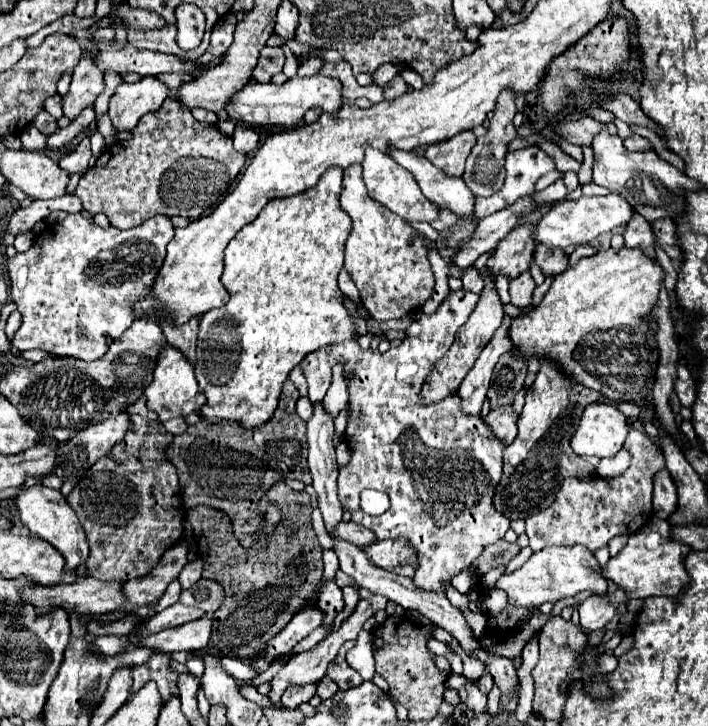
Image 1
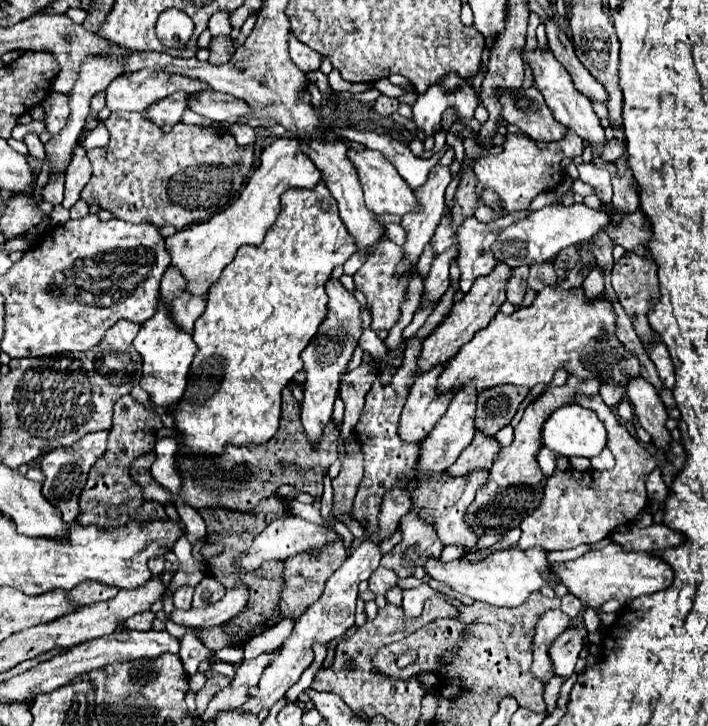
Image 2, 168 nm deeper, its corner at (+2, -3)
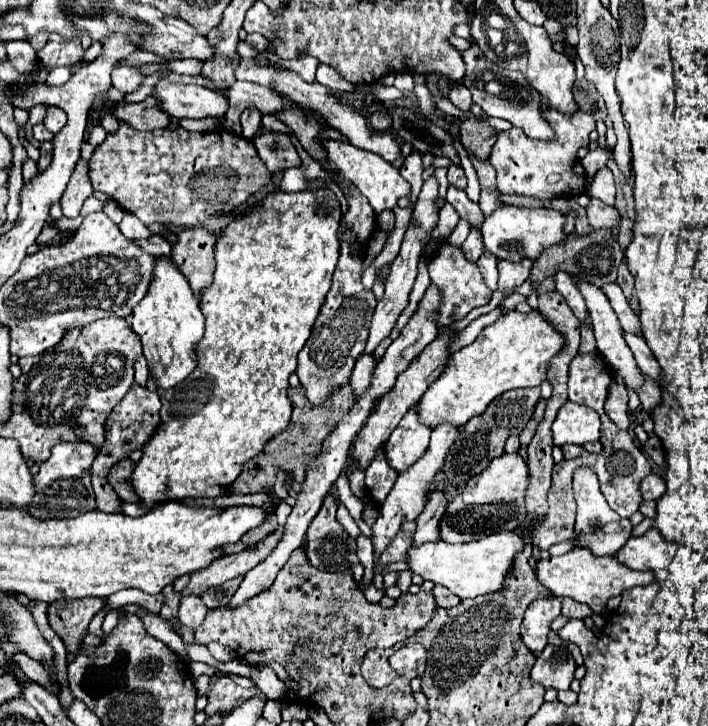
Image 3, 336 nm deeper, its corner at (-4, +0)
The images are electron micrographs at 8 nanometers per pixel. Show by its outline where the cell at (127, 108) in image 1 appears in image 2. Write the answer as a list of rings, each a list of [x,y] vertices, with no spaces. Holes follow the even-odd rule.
[[[140,69],[128,75],[120,75],[108,85],[106,91],[106,105],[110,111],[146,111],[156,105],[166,95],[176,91],[196,93],[210,87],[204,87],[200,81],[182,77],[182,75],[168,75],[162,71],[148,71]]]

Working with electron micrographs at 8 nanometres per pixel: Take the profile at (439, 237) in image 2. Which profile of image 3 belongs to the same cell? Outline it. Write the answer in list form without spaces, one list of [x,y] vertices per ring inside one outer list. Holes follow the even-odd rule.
[[[450,165],[447,172],[447,179],[449,184],[459,189],[465,189],[467,187],[467,178],[463,168],[460,166]]]

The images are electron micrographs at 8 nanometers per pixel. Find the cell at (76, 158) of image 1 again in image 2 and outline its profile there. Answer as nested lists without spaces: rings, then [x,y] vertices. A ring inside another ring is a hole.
[[[76,145],[70,165],[66,169],[66,189],[64,189],[62,207],[70,209],[80,199],[80,191],[90,181],[90,173],[92,173],[92,167],[86,157],[86,149],[82,145]]]

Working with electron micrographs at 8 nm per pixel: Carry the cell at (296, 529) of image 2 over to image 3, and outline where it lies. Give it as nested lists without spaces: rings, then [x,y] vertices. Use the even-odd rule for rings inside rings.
[[[278,528],[276,532],[266,536],[256,550],[228,554],[222,560],[216,560],[214,564],[210,564],[210,568],[206,568],[202,572],[194,572],[194,576],[190,576],[188,586],[182,590],[182,596],[190,596],[190,594],[200,596],[212,586],[220,586],[230,578],[244,576],[258,562],[262,562],[262,558],[266,558],[266,552],[270,552],[270,548],[274,548],[274,544],[278,544],[278,536],[282,536],[282,528]]]

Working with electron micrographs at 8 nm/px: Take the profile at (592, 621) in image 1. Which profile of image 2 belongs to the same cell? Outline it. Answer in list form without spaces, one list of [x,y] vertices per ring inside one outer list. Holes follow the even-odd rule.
[[[584,621],[580,625],[570,627],[568,631],[564,631],[550,647],[550,657],[556,669],[556,675],[560,675],[562,679],[568,679],[574,671],[574,665],[578,661],[578,653],[584,647],[584,639],[586,639],[588,631],[584,627]]]

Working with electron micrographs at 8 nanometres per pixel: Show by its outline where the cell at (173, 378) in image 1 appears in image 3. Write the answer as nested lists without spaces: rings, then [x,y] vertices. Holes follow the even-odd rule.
[[[170,256],[156,258],[152,282],[142,302],[134,306],[130,326],[140,336],[148,368],[156,376],[156,384],[160,388],[174,388],[194,370],[194,344],[202,338],[204,316],[186,276],[178,272],[178,266]]]

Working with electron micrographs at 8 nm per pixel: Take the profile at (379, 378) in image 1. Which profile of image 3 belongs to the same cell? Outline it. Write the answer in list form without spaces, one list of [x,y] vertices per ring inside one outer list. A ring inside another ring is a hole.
[[[378,450],[378,456],[372,460],[370,468],[366,470],[366,490],[368,490],[368,496],[382,504],[382,500],[386,500],[390,488],[394,486],[394,480],[396,480],[398,474],[392,472],[392,468],[386,464],[386,458],[384,458],[384,450]]]

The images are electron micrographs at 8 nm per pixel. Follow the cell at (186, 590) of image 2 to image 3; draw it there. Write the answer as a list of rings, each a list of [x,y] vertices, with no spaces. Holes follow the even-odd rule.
[[[182,596],[182,600],[180,600],[180,610],[178,610],[178,620],[180,620],[184,626],[196,630],[196,628],[202,624],[206,612],[208,612],[208,608],[206,608],[204,602],[200,600],[200,596]]]

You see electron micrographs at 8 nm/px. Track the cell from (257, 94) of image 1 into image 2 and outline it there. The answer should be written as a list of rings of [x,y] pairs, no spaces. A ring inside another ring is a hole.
[[[212,89],[204,91],[200,97],[190,95],[188,107],[208,119],[214,119],[214,121],[226,121],[230,117],[252,115],[252,107],[244,99],[224,95],[220,91],[212,91]]]

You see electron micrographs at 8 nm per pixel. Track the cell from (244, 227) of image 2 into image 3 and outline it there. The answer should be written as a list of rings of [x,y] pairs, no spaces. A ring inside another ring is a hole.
[[[150,236],[146,240],[134,240],[134,244],[140,246],[145,252],[153,256],[169,256],[172,244],[162,236]]]

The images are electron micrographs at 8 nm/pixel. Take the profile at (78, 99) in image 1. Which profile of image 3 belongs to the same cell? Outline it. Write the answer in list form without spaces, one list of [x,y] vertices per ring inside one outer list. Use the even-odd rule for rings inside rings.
[[[46,108],[46,118],[44,118],[44,126],[58,134],[66,124],[66,114],[60,110],[60,108]]]

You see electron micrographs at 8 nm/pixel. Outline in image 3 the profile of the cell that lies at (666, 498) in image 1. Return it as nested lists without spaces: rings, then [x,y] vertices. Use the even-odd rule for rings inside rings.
[[[648,474],[642,482],[640,482],[640,494],[642,500],[658,500],[666,490],[666,484],[660,476],[656,474]]]

